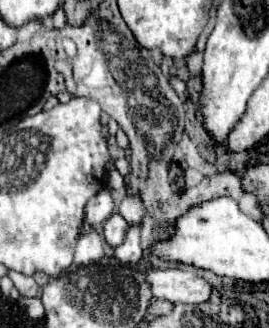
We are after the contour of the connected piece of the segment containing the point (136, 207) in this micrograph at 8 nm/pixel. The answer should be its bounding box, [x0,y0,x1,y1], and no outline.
[118,194,145,224]

